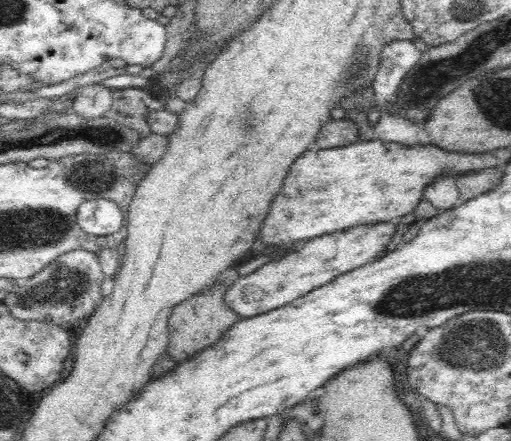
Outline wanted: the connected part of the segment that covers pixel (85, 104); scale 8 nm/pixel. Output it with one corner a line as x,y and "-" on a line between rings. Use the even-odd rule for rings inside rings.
98,84
83,86
80,92
71,96
73,100
71,111
87,121
102,118
112,107
111,91

